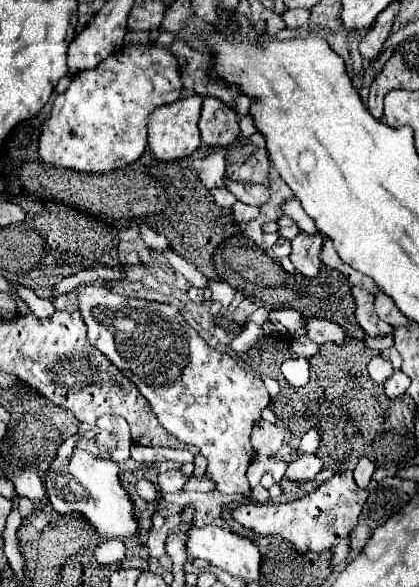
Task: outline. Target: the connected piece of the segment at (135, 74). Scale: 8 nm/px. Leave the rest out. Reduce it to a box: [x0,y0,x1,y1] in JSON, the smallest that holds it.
[39,45,181,173]

